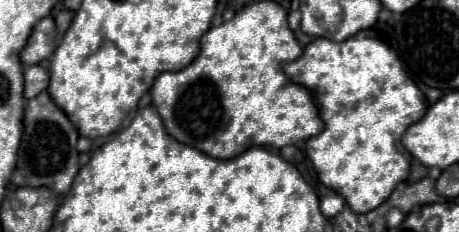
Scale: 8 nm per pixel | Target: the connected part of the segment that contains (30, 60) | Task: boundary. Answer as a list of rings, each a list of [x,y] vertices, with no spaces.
[[[50,16],[42,18],[34,26],[34,30],[32,30],[32,34],[30,34],[24,50],[20,52],[20,62],[24,66],[32,66],[32,64],[38,64],[44,58],[48,58],[54,52],[54,48],[56,48],[54,34],[56,34],[54,18],[50,18]]]

